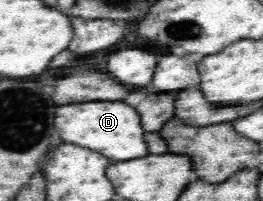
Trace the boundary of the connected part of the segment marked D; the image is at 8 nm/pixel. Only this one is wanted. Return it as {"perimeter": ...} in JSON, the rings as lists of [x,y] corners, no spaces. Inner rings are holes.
{"perimeter":[[[80,102],[66,104],[56,110],[54,120],[56,132],[64,142],[96,150],[110,160],[132,160],[148,154],[148,144],[144,140],[144,128],[136,110],[124,102]]]}

